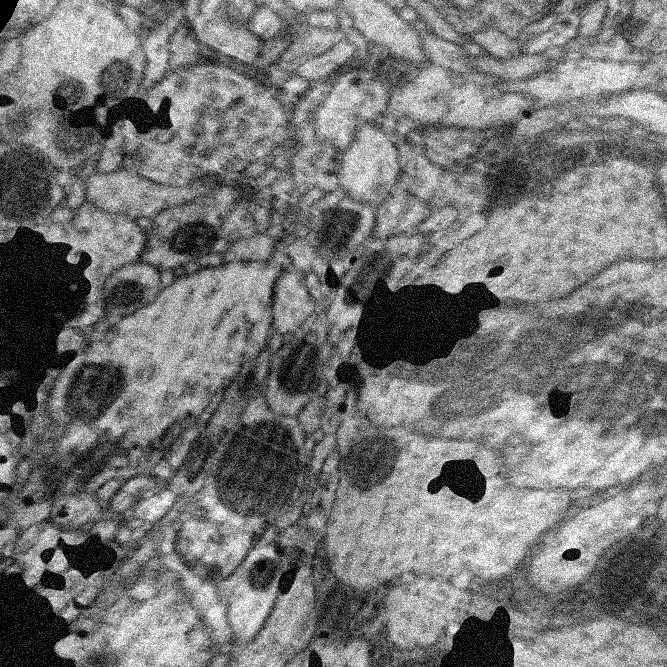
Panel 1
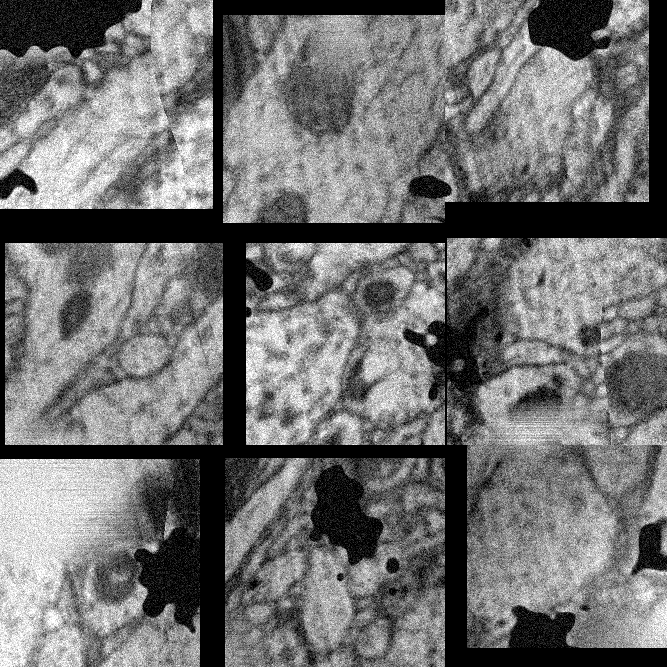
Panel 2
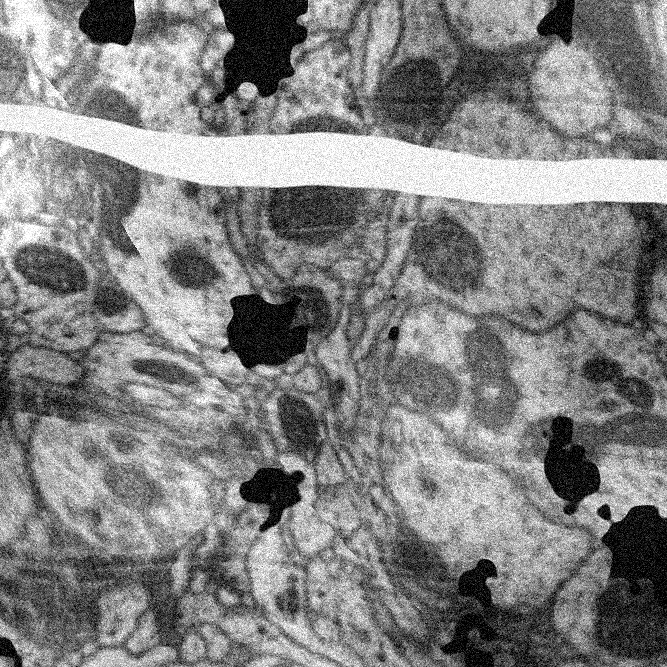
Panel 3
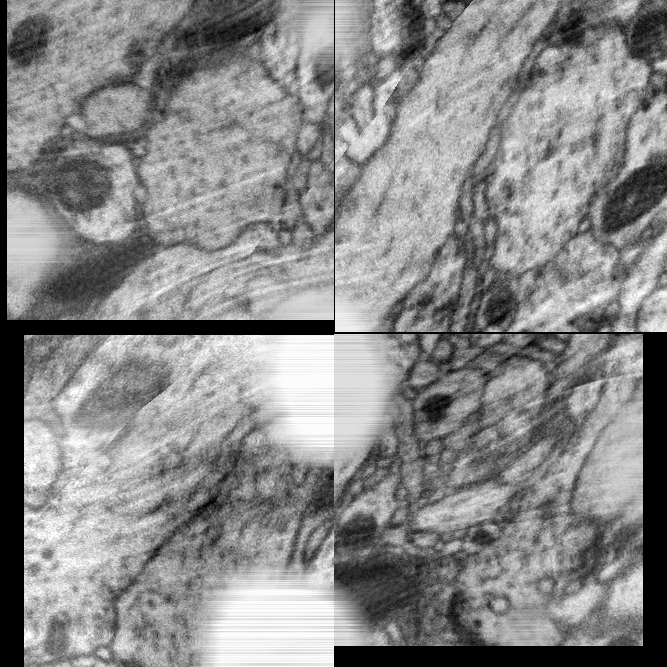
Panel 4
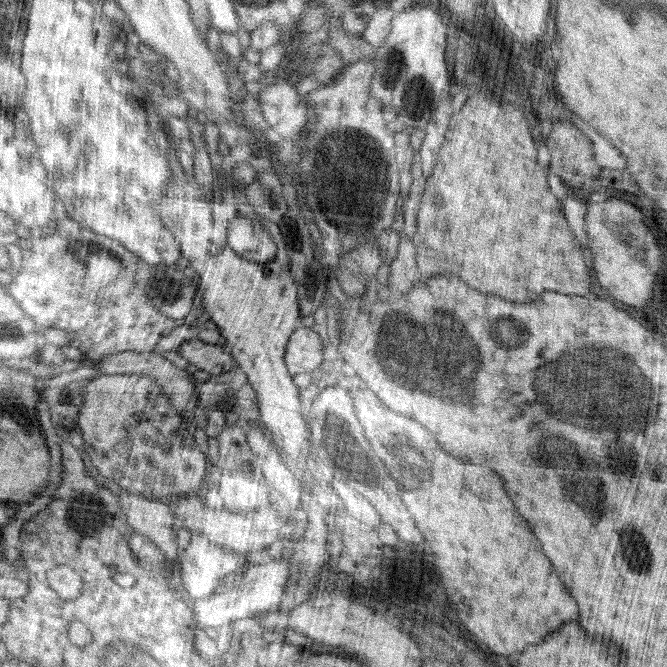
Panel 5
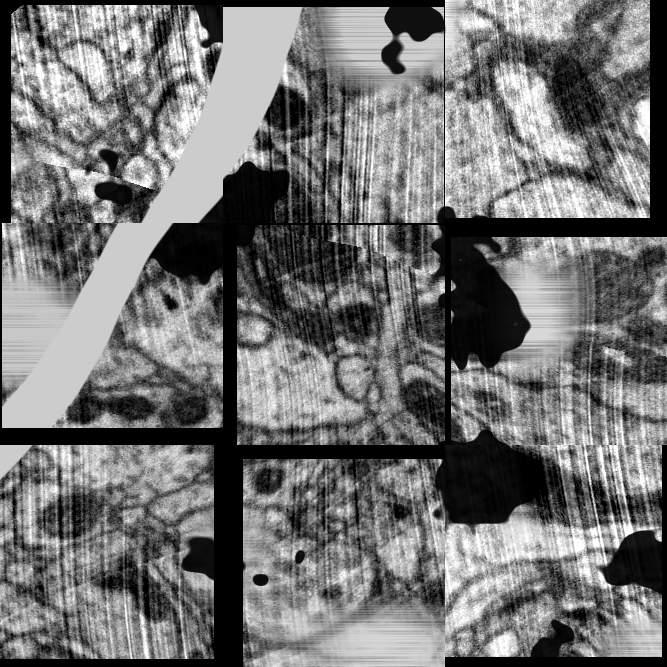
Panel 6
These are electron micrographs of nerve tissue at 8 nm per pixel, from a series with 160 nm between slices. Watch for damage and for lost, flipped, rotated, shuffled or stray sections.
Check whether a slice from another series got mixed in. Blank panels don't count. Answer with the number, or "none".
none

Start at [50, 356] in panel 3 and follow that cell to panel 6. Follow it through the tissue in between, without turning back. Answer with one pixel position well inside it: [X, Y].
[171, 507]

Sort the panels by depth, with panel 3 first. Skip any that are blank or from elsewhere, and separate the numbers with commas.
3, 1, 6, 5, 2, 4

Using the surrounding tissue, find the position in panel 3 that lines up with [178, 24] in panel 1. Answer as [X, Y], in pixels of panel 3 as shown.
[78, 587]

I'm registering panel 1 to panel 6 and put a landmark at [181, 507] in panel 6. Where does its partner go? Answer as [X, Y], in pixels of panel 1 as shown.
[137, 192]

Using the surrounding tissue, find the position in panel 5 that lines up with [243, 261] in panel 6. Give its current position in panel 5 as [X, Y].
[277, 180]

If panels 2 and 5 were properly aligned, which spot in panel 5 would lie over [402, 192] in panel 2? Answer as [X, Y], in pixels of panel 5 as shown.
[457, 444]

